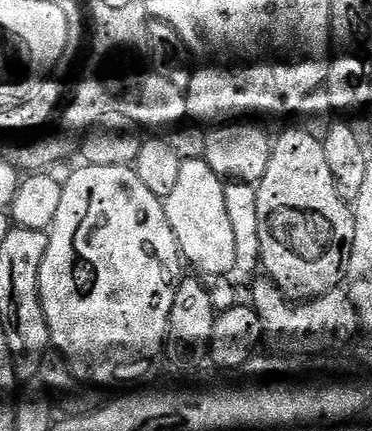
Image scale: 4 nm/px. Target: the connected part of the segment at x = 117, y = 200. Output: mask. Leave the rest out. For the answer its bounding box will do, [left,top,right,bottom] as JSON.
[40,163,184,386]

